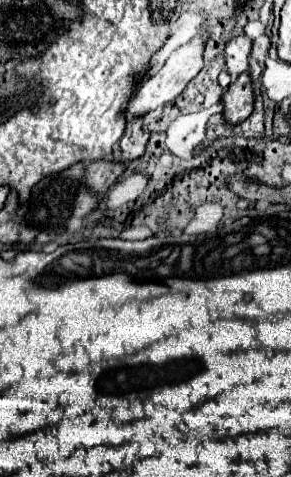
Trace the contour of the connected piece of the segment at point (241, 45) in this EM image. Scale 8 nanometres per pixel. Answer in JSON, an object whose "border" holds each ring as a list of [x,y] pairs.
{"border":[[[237,35],[225,45],[225,65],[231,79],[249,71],[249,53],[251,53],[251,39],[247,35]]]}

